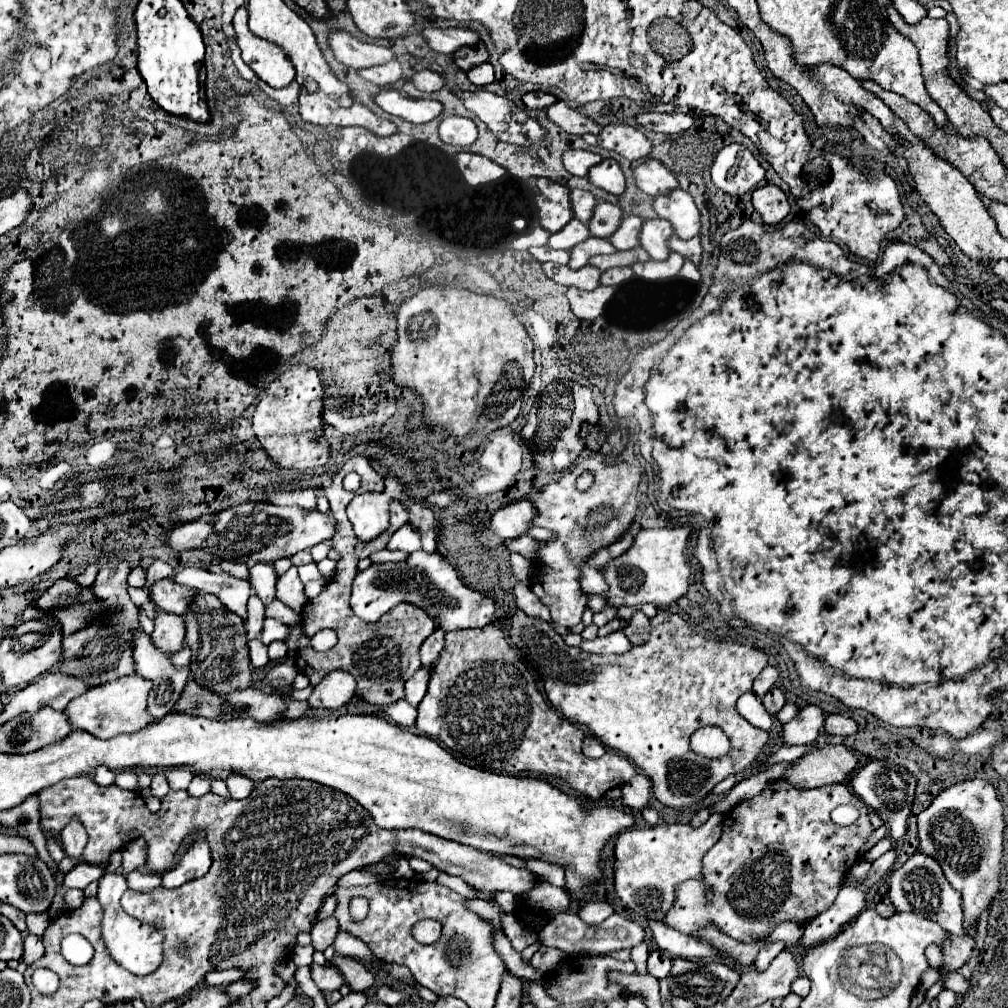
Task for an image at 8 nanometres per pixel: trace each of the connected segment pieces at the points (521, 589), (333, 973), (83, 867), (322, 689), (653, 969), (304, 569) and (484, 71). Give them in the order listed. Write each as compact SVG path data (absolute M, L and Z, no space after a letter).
M518 582L516 588L514 588L514 596L516 596L516 604L518 604L518 608L520 608L524 614L548 622L556 632L560 632L561 636L570 632L565 627L558 626L558 624L552 622L552 618L550 618L550 610L548 610L542 602L538 602L538 598L536 598L536 594L532 594L528 582Z
M312 962L310 968L312 968L312 980L316 982L316 986L322 992L338 990L344 984L344 976L334 966L320 966L320 964Z
M78 864L72 872L66 874L64 886L66 888L86 888L90 882L98 880L104 874L106 866L94 866L94 864Z
M334 670L314 688L308 698L308 706L336 710L354 696L354 686L356 682L350 674L346 674L344 670Z
M654 950L650 952L648 956L648 974L656 976L658 980L666 978L668 972L670 972L670 966L672 966L672 958L660 950Z
M310 562L310 564L304 564L298 568L298 574L300 574L300 580L302 582L308 582L308 580L314 580L314 578L320 578L320 570L316 566L316 562Z
M484 62L484 64L478 64L474 66L472 70L468 70L468 78L472 84L476 86L486 86L490 82L494 82L494 68L490 62Z

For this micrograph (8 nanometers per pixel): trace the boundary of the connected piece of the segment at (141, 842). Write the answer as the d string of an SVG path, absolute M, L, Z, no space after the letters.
M136 838L136 840L130 840L124 844L122 848L122 854L124 854L124 860L122 860L122 868L124 868L124 876L128 876L128 872L132 870L138 870L144 862L146 862L146 840L144 838Z

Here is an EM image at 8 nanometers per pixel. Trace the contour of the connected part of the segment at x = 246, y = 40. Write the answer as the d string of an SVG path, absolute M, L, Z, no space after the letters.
M246 6L236 12L234 30L236 42L242 50L242 60L256 72L260 80L264 80L272 88L284 88L294 80L296 70L284 50L280 50L280 46L276 46L274 42L258 38L250 32Z

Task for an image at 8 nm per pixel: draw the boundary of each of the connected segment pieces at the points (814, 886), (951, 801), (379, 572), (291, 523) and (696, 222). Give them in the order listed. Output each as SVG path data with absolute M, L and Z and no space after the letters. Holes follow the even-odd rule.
M784 780L770 782L758 796L736 804L724 814L722 836L702 858L702 880L686 880L678 884L676 900L664 916L664 924L684 934L692 934L714 924L714 928L734 940L756 942L760 936L770 934L780 922L810 922L834 902L846 872L860 860L860 848L872 830L868 808L844 784L796 790ZM840 804L856 806L860 810L860 818L850 826L834 824L830 812Z
M966 780L954 784L940 792L934 802L918 814L918 838L920 850L938 860L944 870L944 876L952 884L954 890L962 894L962 910L964 910L964 930L974 928L984 912L992 906L994 896L998 894L1000 884L1000 858L1002 858L1002 832L1004 832L1004 816L1002 804L996 796L996 790L986 780Z
M412 552L404 562L372 564L364 572L358 572L352 586L352 610L366 622L378 622L378 618L400 602L414 604L436 622L438 628L452 632L462 628L482 628L492 622L494 600L482 592L466 588L458 578L452 564L438 552Z
M242 502L214 516L214 532L208 536L202 548L208 548L214 556L230 562L268 562L278 558L290 558L300 550L330 540L336 532L332 514L320 514L318 510L306 512L298 506L274 506L268 502Z
M682 188L656 196L654 210L658 218L664 218L674 226L674 234L682 240L694 238L700 232L700 212L694 204L694 198Z

